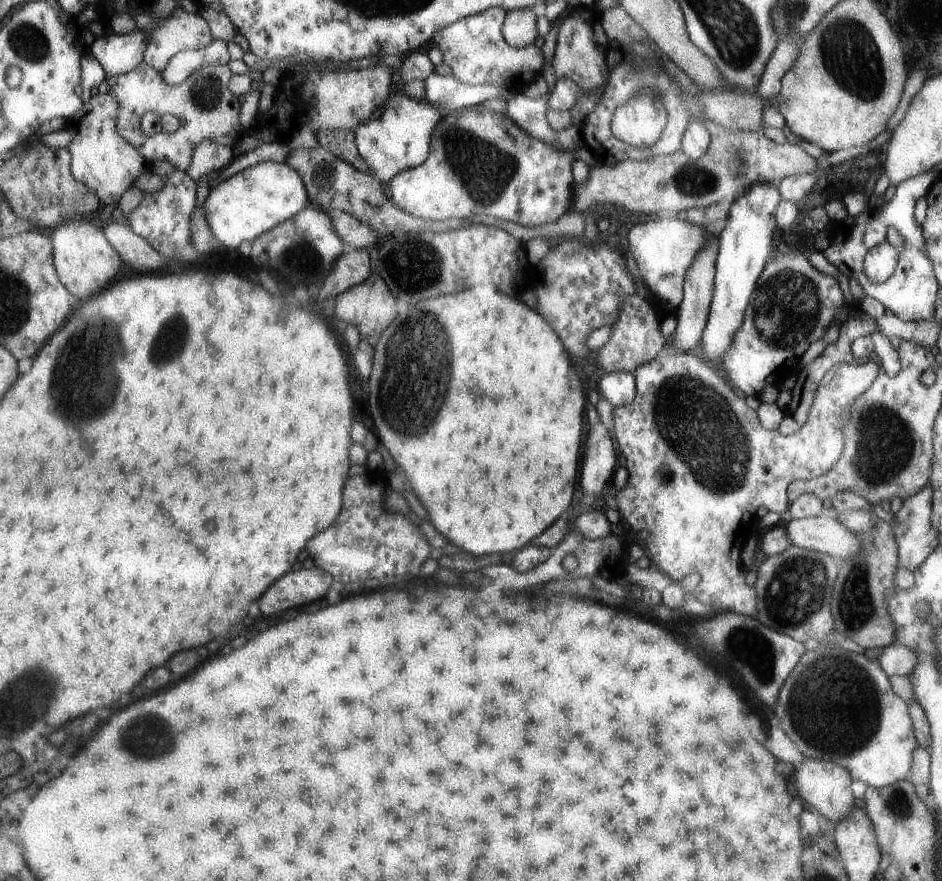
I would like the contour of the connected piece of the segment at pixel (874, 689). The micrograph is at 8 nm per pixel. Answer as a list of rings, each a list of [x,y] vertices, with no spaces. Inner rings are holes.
[[[831,644],[805,652],[787,676],[781,688],[781,700],[777,700],[777,708],[773,708],[773,712],[779,720],[779,728],[803,756],[839,764],[841,768],[847,768],[851,780],[859,780],[867,788],[885,788],[907,778],[913,750],[917,746],[907,702],[893,694],[887,674],[865,654],[839,650]]]

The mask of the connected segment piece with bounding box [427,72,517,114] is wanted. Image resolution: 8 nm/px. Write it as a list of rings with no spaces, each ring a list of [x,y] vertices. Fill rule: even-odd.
[[[435,72],[429,80],[427,80],[427,100],[433,102],[435,106],[443,106],[449,112],[463,112],[469,110],[473,106],[483,104],[485,100],[491,98],[503,98],[507,102],[511,102],[517,94],[509,92],[505,88],[499,86],[471,86],[465,84],[461,80],[457,80],[453,74],[451,76],[443,76],[439,72]]]

